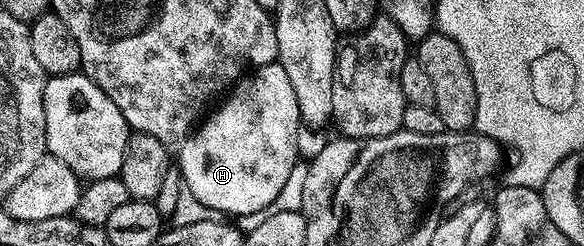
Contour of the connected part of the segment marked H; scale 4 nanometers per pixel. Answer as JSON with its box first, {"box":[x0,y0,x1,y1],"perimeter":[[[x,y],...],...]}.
{"box":[179,61,303,216],"perimeter":[[[276,61],[256,67],[232,87],[231,93],[221,104],[222,106],[217,111],[214,109],[179,147],[179,165],[184,189],[193,192],[196,200],[221,216],[259,212],[260,209],[267,208],[275,200],[275,196],[279,196],[279,192],[283,192],[283,184],[287,184],[291,168],[299,164],[297,133],[303,130],[303,123],[295,88],[291,88],[291,79],[287,72],[283,72],[280,61]]]}

